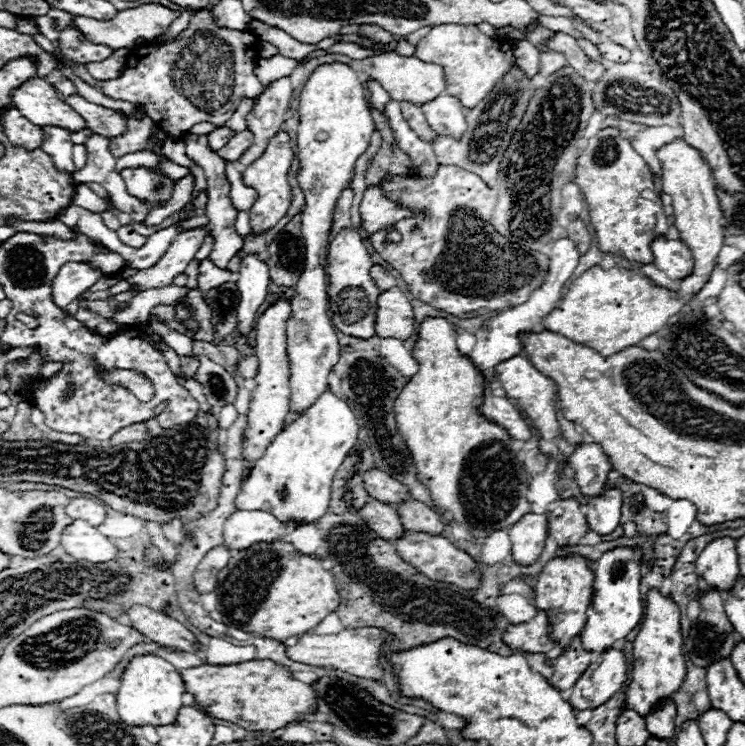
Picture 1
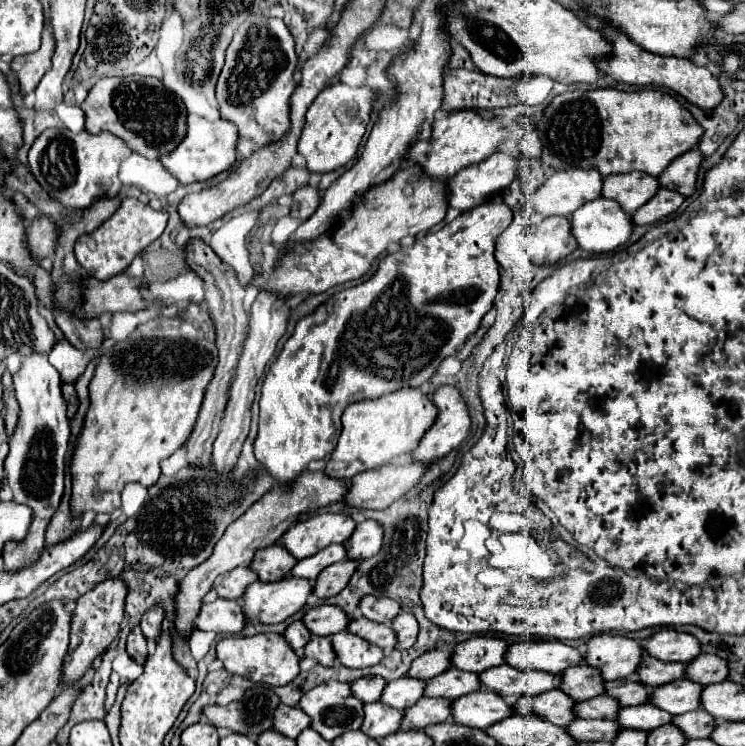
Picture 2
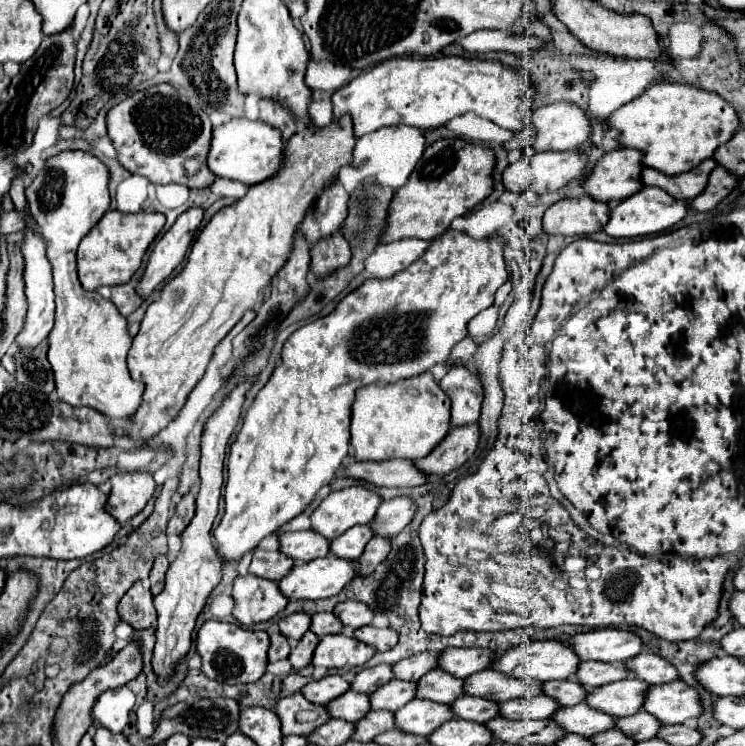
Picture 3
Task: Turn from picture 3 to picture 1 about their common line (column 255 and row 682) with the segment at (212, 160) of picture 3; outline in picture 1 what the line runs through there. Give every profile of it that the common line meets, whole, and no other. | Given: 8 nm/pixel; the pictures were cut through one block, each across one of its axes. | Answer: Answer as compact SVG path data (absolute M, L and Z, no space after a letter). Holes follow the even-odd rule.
M154 654L134 656L130 660L130 664L126 666L126 672L122 674L116 708L118 708L120 720L126 724L164 726L164 724L172 724L176 720L176 714L182 706L180 698L184 692L186 690L184 690L184 682L180 680L180 674L164 658L154 656Z

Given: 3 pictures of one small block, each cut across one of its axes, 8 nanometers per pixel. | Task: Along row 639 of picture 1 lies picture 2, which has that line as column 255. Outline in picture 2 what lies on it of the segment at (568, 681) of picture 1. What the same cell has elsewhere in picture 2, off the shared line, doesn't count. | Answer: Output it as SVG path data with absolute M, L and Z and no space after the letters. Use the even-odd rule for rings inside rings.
M238 566L232 572L228 572L214 586L214 592L216 592L216 596L226 598L226 600L238 600L244 594L246 586L252 584L252 582L256 582L256 580L258 580L258 576L252 570L246 570L244 566Z

